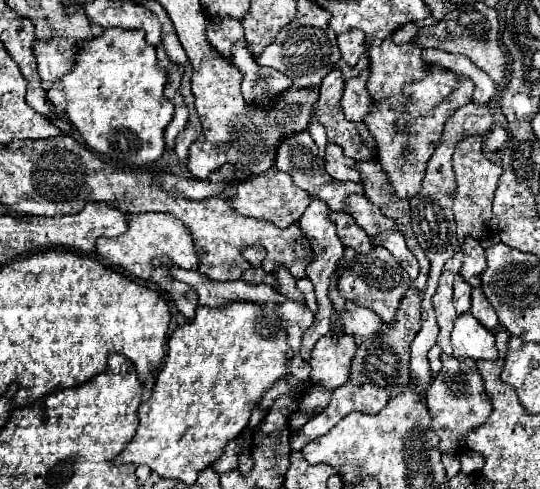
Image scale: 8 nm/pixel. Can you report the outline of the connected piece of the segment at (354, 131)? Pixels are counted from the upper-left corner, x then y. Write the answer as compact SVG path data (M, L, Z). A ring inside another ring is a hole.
M332 70L326 74L326 78L322 80L320 84L320 98L314 106L316 110L316 116L318 116L318 122L326 128L326 134L328 134L328 142L334 142L338 146L342 146L344 150L344 156L350 156L358 162L368 162L368 160L374 160L376 154L378 154L378 146L376 146L376 140L374 136L370 134L370 130L364 126L364 124L356 124L356 122L348 122L342 114L342 108L340 108L340 96L342 96L342 90L344 90L344 78L342 78L342 72L340 70Z

